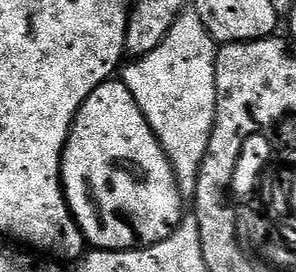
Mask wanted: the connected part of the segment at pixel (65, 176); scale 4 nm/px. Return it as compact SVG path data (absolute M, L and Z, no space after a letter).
M120 78L102 81L89 94L86 102L82 102L64 144L60 179L68 209L76 219L81 235L96 250L126 252L133 248L149 248L170 238L186 215L186 197L180 193L172 163L153 134L138 102L134 102L134 96Z

